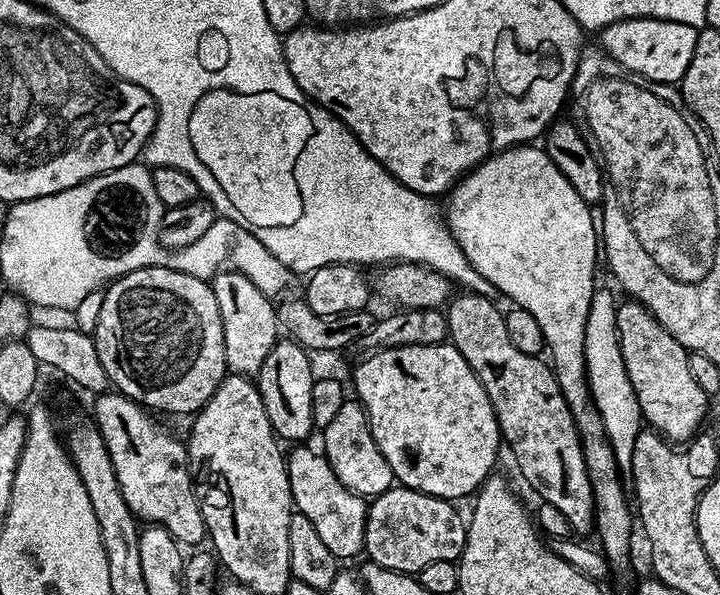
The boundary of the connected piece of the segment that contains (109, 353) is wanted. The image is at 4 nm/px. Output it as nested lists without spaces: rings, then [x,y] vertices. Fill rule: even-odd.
[[[143,268],[111,281],[104,294],[102,314],[98,314],[94,339],[111,387],[121,396],[157,413],[199,412],[214,390],[218,390],[228,367],[222,338],[222,314],[211,283],[173,268]]]

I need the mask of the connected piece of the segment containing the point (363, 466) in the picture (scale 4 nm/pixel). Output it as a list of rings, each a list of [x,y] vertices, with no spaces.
[[[345,399],[342,410],[338,410],[338,415],[332,419],[330,426],[322,429],[322,436],[322,454],[330,462],[338,482],[342,482],[346,490],[365,498],[375,498],[393,487],[390,462],[382,458],[382,450],[378,450],[378,442],[374,442],[366,410],[355,399]]]

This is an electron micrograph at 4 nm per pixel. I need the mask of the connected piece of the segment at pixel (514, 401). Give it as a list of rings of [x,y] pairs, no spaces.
[[[464,290],[459,294],[461,296],[456,294],[451,297],[446,308],[450,342],[462,354],[462,358],[466,358],[466,362],[482,382],[496,412],[496,421],[500,423],[502,440],[507,451],[508,448],[512,451],[521,474],[536,487],[537,494],[541,496],[539,499],[554,506],[554,510],[558,510],[562,518],[566,518],[569,529],[577,537],[587,537],[584,535],[593,531],[596,522],[594,494],[589,484],[588,467],[584,461],[582,436],[578,431],[578,424],[576,428],[575,422],[572,421],[572,412],[564,401],[566,393],[560,387],[555,371],[547,363],[544,365],[540,356],[522,354],[522,350],[518,350],[518,346],[510,342],[510,334],[506,334],[504,313],[491,300],[471,290]]]

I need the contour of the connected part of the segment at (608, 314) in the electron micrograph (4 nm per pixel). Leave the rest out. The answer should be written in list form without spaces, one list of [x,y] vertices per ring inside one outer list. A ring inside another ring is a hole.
[[[593,291],[590,314],[586,318],[584,331],[584,370],[586,373],[587,391],[592,391],[592,400],[596,403],[599,423],[603,435],[612,447],[616,462],[620,466],[632,463],[634,454],[634,438],[642,431],[642,417],[638,398],[630,386],[630,378],[626,374],[626,366],[620,349],[618,326],[616,325],[616,309],[618,300],[608,292]]]

